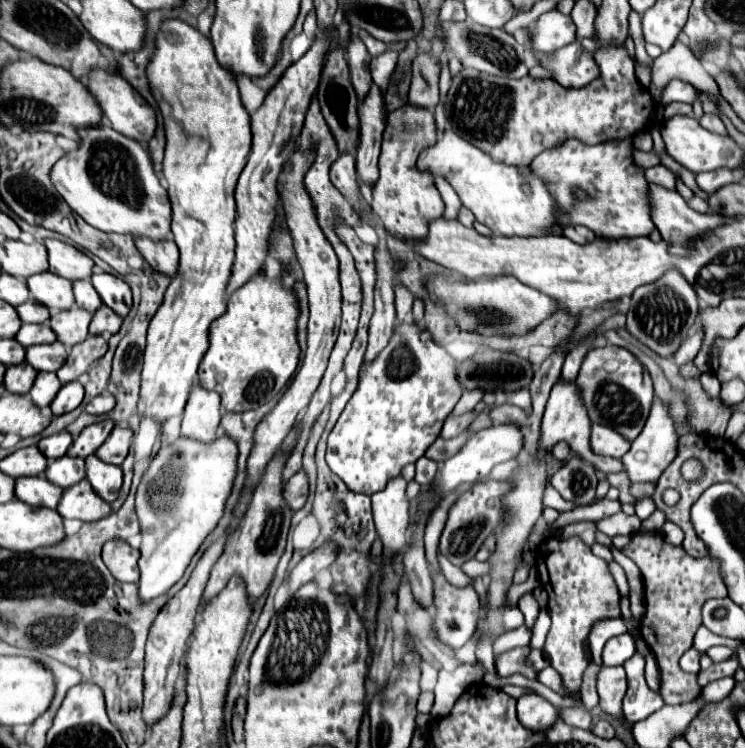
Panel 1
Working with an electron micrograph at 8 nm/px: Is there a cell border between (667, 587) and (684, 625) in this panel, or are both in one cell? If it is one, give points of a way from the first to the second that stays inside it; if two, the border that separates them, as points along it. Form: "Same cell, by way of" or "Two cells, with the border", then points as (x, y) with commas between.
Same cell, by way of (665, 611)

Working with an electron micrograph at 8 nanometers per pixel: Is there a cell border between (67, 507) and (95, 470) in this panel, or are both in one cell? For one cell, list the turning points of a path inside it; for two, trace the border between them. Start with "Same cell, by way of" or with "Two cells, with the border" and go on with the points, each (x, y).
Two cells, with the border (86, 478), (94, 488), (94, 491), (110, 504)

